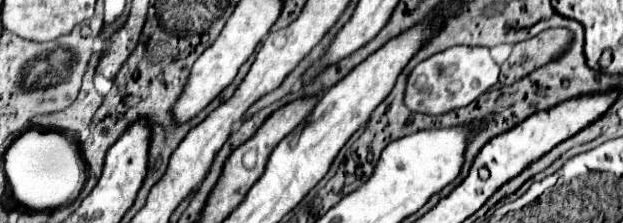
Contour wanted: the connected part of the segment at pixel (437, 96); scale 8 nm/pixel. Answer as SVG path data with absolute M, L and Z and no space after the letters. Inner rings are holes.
M451 47L447 51L441 51L425 61L421 61L407 79L407 91L405 91L405 105L415 113L425 115L443 115L451 109L465 107L471 101L475 101L479 95L483 95L489 87L497 83L499 77L499 65L489 55L487 47ZM445 69L451 69L453 73L445 73Z

